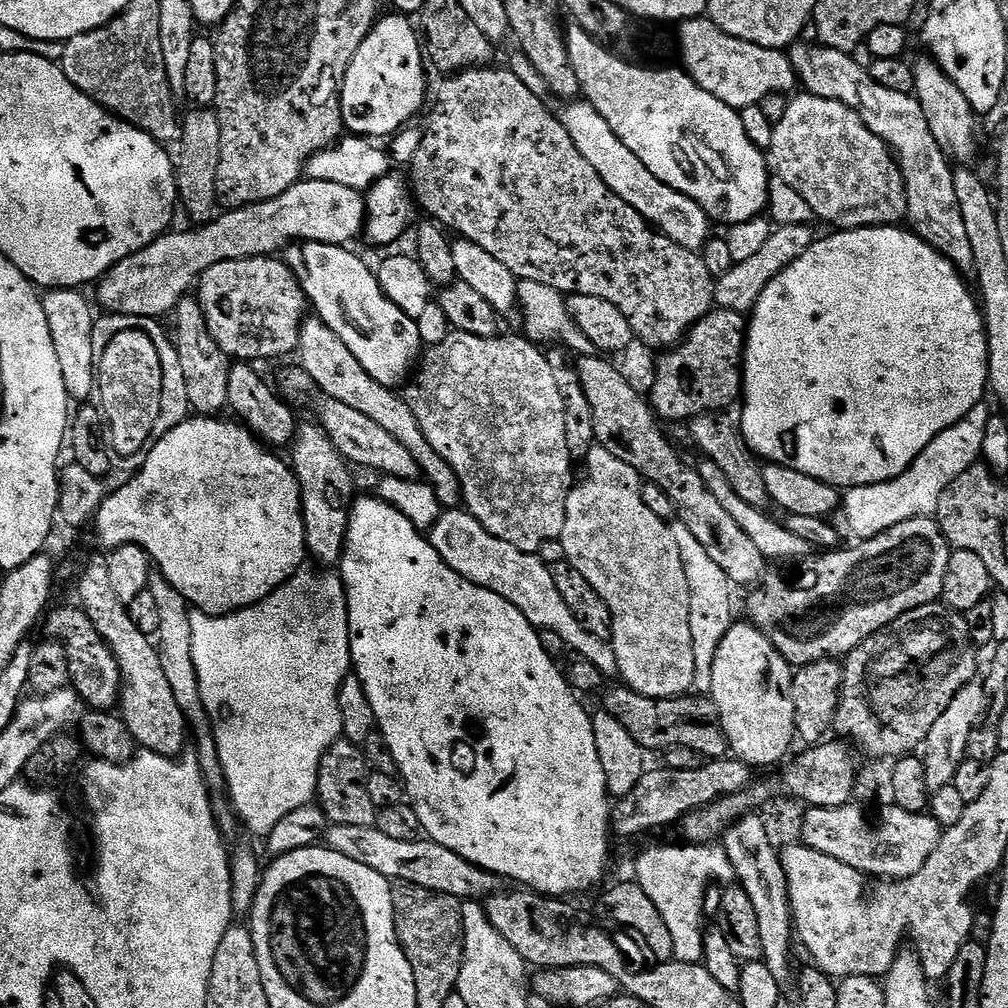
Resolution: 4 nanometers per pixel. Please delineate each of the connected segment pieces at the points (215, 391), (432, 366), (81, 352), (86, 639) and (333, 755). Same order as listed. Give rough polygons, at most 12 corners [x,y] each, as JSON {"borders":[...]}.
{"borders":[[[200,301],[176,304],[176,349],[191,409],[228,405],[230,360]],[[452,331],[402,397],[494,538],[539,553],[574,484],[523,335]],[[74,288],[43,293],[69,397],[93,399],[96,316]],[[53,607],[49,637],[92,710],[120,699],[120,667],[83,608]],[[328,747],[316,800],[333,825],[376,827],[365,749]]]}

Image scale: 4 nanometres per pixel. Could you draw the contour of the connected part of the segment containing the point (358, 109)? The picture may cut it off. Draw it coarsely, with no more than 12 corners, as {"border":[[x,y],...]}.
{"border":[[407,15],[377,19],[340,91],[353,136],[392,136],[425,107]]}

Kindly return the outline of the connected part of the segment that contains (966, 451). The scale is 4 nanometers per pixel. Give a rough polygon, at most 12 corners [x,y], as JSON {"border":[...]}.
{"border":[[981,402],[898,478],[847,489],[857,541],[932,516],[944,488],[981,459]]}

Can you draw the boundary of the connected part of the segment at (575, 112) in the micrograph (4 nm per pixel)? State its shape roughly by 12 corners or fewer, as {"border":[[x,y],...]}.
{"border":[[577,98],[558,112],[578,154],[649,224],[703,249],[710,217],[654,178]]}

